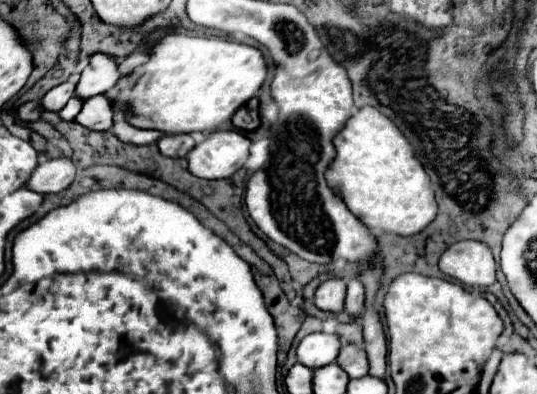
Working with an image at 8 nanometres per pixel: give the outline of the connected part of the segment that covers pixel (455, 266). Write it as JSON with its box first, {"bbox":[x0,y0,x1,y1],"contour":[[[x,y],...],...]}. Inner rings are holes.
{"bbox":[439,241,495,287],"contour":[[[459,241],[447,247],[439,259],[439,269],[471,287],[495,283],[495,261],[491,249],[481,241]]]}

